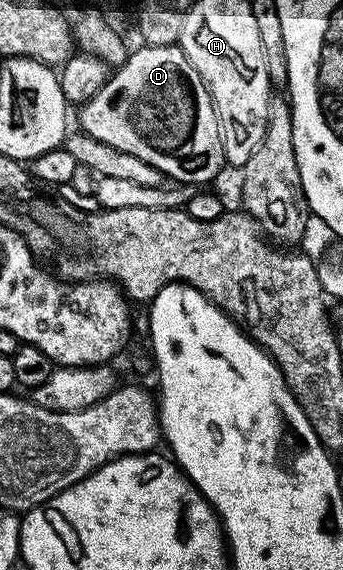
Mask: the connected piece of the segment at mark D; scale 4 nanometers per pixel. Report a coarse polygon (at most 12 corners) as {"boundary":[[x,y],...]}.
{"boundary":[[143,44],[78,129],[170,181],[225,166],[211,93],[177,44]]}

